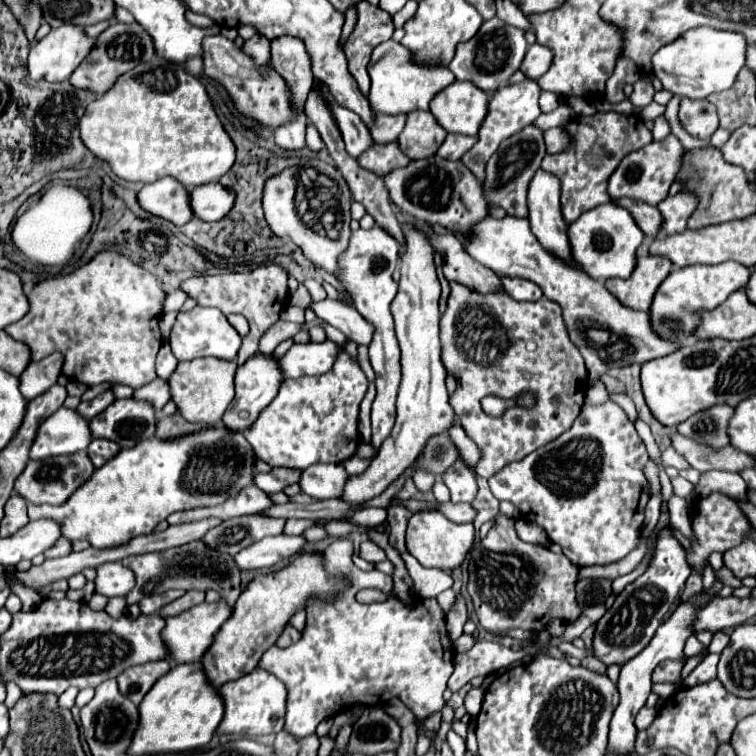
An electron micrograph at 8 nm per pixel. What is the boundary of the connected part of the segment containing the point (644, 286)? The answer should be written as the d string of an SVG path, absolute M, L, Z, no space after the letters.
M644 233L644 241L636 253L637 264L629 279L605 281L607 291L623 301L623 305L627 305L629 309L649 311L657 287L663 283L673 267L671 261L667 261L665 257L650 255L649 247L654 240Z

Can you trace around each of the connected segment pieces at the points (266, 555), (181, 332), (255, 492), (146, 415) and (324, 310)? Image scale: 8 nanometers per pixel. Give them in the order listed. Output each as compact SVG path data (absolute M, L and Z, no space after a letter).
M277 535L277 537L265 537L261 541L255 541L253 545L245 547L235 555L235 563L239 569L265 569L273 567L283 559L295 557L303 551L307 545L307 539L301 535Z
M195 307L191 311L179 313L177 321L171 329L171 351L177 361L187 361L195 357L217 357L217 359L237 359L237 351L241 347L241 335L231 327L227 317L213 307Z
M255 485L243 487L231 501L225 501L223 505L215 507L189 509L189 511L179 511L167 517L169 523L187 523L203 517L221 517L221 519L231 519L247 513L261 513L263 509L269 509L273 505L271 497L263 493L261 489L255 489Z
M117 399L99 417L89 421L93 437L103 437L133 447L137 441L149 439L155 433L155 413L149 403L137 399Z
M327 297L323 301L313 301L307 309L311 309L317 319L323 319L323 321L331 323L333 327L341 329L357 345L359 343L365 343L365 345L371 343L373 327L363 317L359 317L359 311L355 307L349 307L341 301Z

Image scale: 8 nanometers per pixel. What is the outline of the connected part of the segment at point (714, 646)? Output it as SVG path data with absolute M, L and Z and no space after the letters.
M719 631L719 633L713 635L713 641L711 641L711 645L709 645L709 651L711 651L711 653L721 653L721 649L725 649L727 643L729 643L729 635Z

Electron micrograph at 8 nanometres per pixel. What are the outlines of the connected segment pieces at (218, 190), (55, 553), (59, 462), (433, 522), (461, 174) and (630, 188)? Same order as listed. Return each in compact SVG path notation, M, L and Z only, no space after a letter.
M221 183L199 185L189 193L189 205L193 215L201 221L219 221L233 207L235 193L225 189Z
M61 537L55 545L53 545L53 549L49 549L47 553L43 553L45 557L63 557L63 555L67 555L67 553L71 553L73 551L73 545L71 545L71 541L67 539L67 537Z
M77 451L71 455L59 455L59 457L47 457L43 461L29 461L25 471L15 481L15 493L35 505L41 505L41 503L61 505L71 497L71 493L77 487L81 487L93 475L93 471L95 467L85 451Z
M439 511L415 513L411 515L407 525L407 549L425 567L437 567L443 571L459 567L465 561L467 553L471 551L473 541L475 541L475 527L471 523L457 525L453 521L447 521L447 517L443 517L443 513Z
M433 155L427 159L411 161L403 169L395 169L387 177L383 177L391 201L399 211L411 213L415 219L425 221L429 225L441 225L449 229L461 243L463 233L471 235L471 225L477 225L489 211L487 201L483 199L481 183L473 177L473 173L461 165L461 161L443 161Z
M669 135L663 141L653 141L653 143L645 145L643 149L629 153L619 163L619 167L615 169L615 173L609 179L609 195L613 199L629 197L629 199L637 199L637 201L643 201L649 205L657 205L659 201L663 201L667 197L667 191L669 191L669 187L675 181L675 175L679 171L683 153L685 153L685 149L675 135Z

